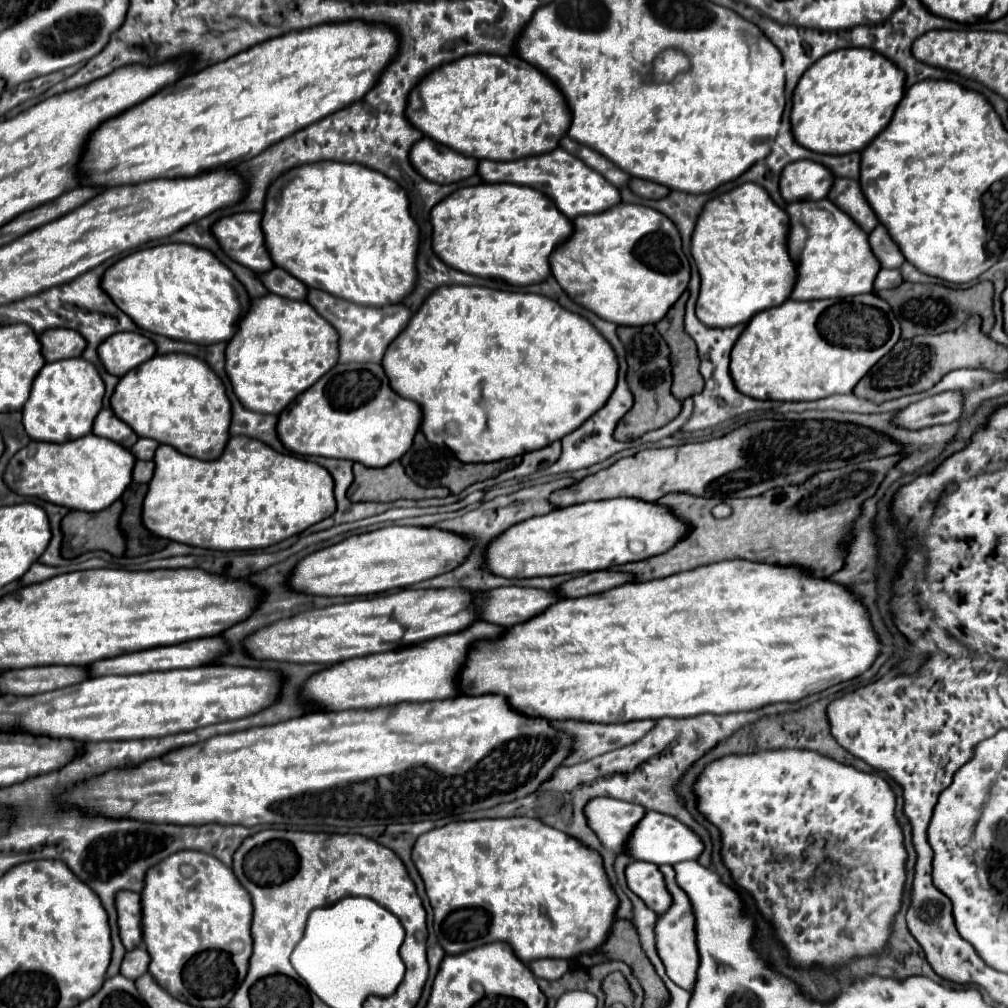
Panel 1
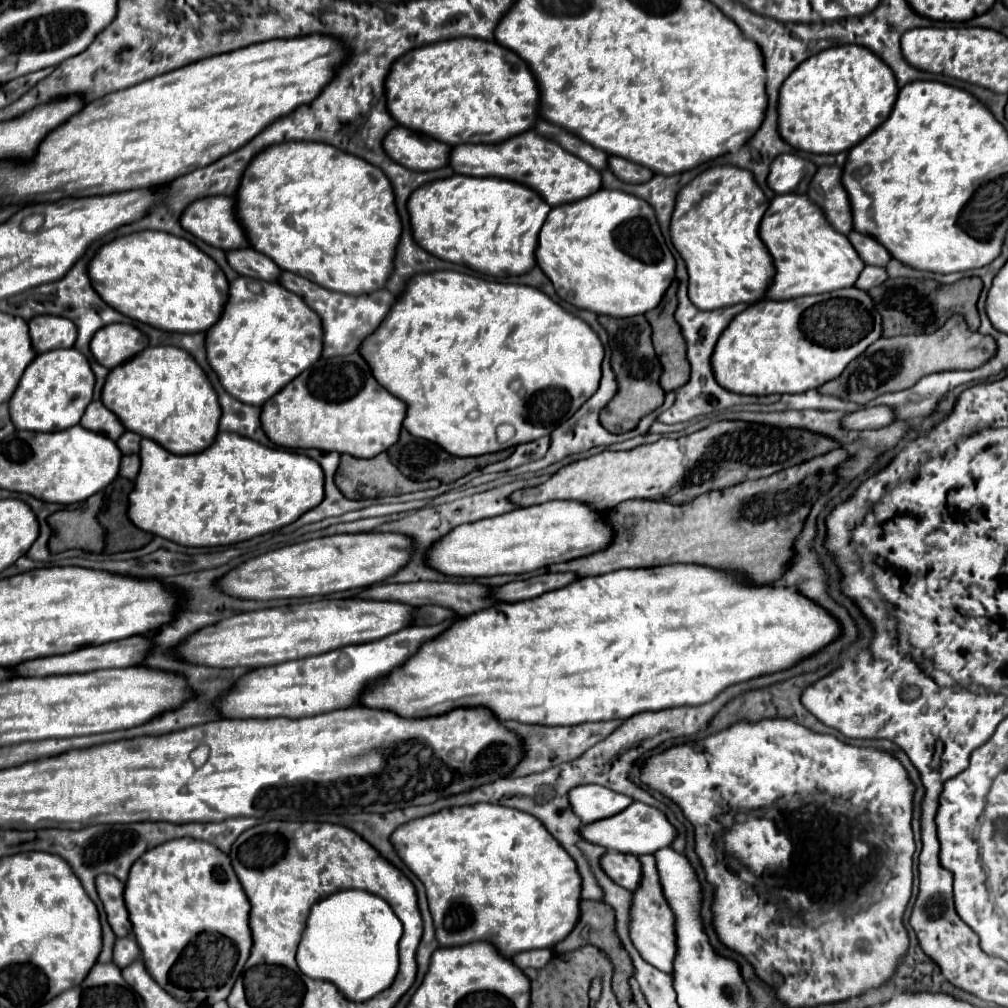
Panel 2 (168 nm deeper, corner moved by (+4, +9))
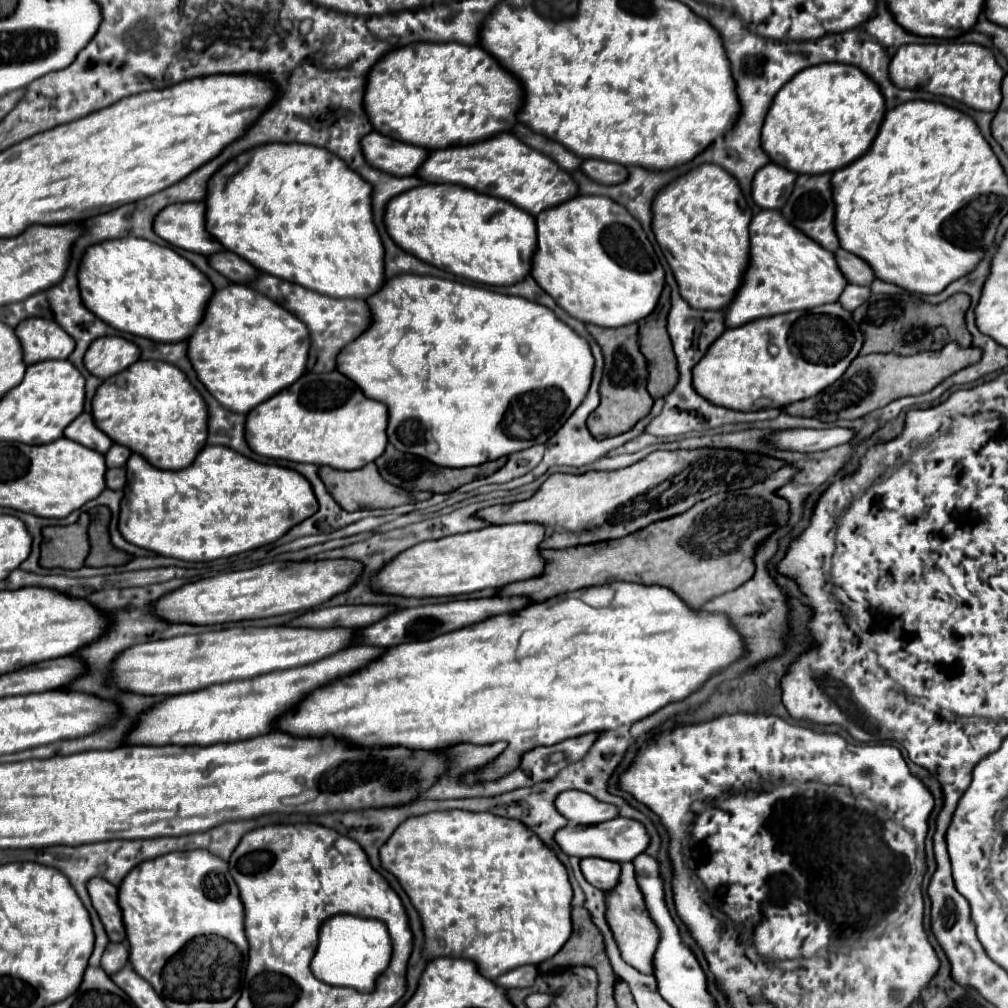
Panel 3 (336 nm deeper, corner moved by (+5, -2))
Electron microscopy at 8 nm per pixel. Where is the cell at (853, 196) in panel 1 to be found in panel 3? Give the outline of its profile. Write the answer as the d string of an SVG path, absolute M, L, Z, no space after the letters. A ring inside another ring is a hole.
M803 174L795 182L795 190L789 198L789 202L783 206L783 216L789 218L801 232L805 232L809 238L825 246L829 252L839 250L839 238L835 234L835 204L831 196L831 176L833 174Z

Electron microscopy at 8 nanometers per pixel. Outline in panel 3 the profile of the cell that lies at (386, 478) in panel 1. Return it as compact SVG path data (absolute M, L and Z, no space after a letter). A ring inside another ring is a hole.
M375 464L363 466L361 470L353 470L353 472L343 472L343 470L335 470L335 468L321 468L319 474L321 474L321 480L327 486L329 494L337 500L337 504L343 510L349 510L349 512L371 510L371 508L393 508L393 506L399 506L399 504L413 502L413 494L385 482Z

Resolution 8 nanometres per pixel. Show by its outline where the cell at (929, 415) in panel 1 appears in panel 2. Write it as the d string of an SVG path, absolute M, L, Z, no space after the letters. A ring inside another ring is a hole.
M862 407L854 413L848 413L840 419L840 427L848 431L864 431L864 429L880 429L894 421L894 413L890 407Z

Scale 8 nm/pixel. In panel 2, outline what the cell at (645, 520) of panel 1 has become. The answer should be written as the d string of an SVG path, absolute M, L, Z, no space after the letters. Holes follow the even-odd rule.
M550 501L542 505L532 505L532 507L520 507L510 513L498 515L498 517L488 517L480 519L476 523L466 523L454 527L448 535L438 539L428 555L426 555L426 565L440 571L442 575L448 577L492 577L492 575L520 575L520 573L530 573L554 563L570 561L576 557L590 555L594 551L604 549L614 531L602 523L602 515L596 513L592 507L586 507L584 503L578 501Z

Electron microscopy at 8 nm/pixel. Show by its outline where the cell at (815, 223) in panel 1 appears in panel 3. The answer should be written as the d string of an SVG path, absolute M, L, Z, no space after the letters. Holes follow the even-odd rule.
M761 210L751 220L749 232L751 262L735 300L727 308L731 328L761 316L765 318L791 310L807 310L839 300L849 282L839 270L835 254L807 238L783 214L779 214L779 210Z

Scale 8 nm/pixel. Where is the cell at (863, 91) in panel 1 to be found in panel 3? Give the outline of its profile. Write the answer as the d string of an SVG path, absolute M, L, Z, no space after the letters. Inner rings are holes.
M841 62L809 66L777 92L765 118L761 146L771 162L797 174L835 172L869 150L885 110L881 88L857 66Z

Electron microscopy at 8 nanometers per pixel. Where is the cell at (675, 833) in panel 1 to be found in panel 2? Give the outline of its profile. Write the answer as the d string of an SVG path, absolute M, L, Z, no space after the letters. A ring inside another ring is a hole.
M632 803L630 807L626 807L624 811L620 811L610 819L600 819L598 823L590 823L590 827L582 825L582 839L600 845L604 849L614 849L620 853L634 853L634 855L654 853L662 847L670 847L674 837L676 829L668 823L664 813L646 803Z

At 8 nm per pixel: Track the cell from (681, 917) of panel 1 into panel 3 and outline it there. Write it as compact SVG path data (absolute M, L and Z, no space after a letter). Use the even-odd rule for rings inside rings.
M633 862L621 864L621 886L617 886L617 890L613 890L613 894L607 894L607 898L609 898L607 918L609 918L611 930L617 938L617 946L621 950L621 956L625 958L627 964L637 968L639 972L653 974L653 956L655 956L657 942L659 942L659 930L647 910L643 892L637 884Z

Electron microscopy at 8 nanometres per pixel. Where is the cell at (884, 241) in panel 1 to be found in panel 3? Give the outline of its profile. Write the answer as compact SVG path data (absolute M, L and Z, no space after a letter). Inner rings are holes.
M837 250L835 258L841 266L841 272L845 274L845 278L849 278L849 284L861 284L861 286L871 286L871 282L875 280L875 272L873 268L859 256L855 256L853 252L847 250Z

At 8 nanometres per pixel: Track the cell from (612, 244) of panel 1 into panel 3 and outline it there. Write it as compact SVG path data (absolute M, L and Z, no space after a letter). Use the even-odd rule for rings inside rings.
M577 196L537 216L533 278L573 318L617 328L647 318L665 286L665 270L641 224L611 198Z

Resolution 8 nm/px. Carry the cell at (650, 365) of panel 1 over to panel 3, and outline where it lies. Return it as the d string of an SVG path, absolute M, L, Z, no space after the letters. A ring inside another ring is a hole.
M637 324L621 326L617 330L605 330L601 326L589 326L587 330L591 336L597 340L597 344L603 350L605 356L605 370L603 370L603 380L601 380L601 404L599 408L589 416L589 432L595 434L595 438L611 438L619 436L623 432L629 432L641 418L645 418L651 412L653 398L647 392L647 360L639 350L637 342Z

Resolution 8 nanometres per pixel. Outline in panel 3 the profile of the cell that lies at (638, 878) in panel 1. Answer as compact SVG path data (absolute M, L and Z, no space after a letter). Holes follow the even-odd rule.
M583 858L581 870L585 874L585 880L589 880L589 884L597 886L599 890L611 892L619 884L621 866L617 862L603 858Z

